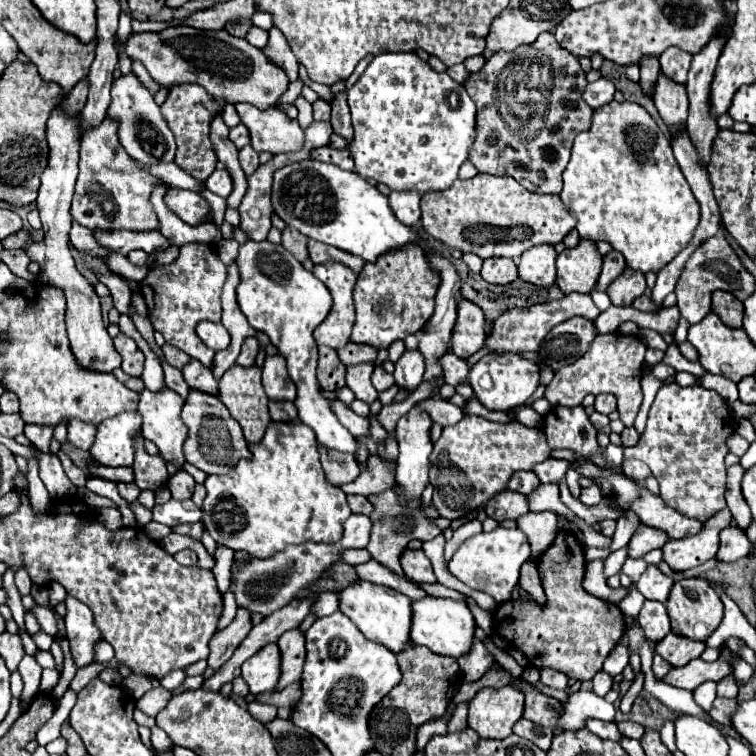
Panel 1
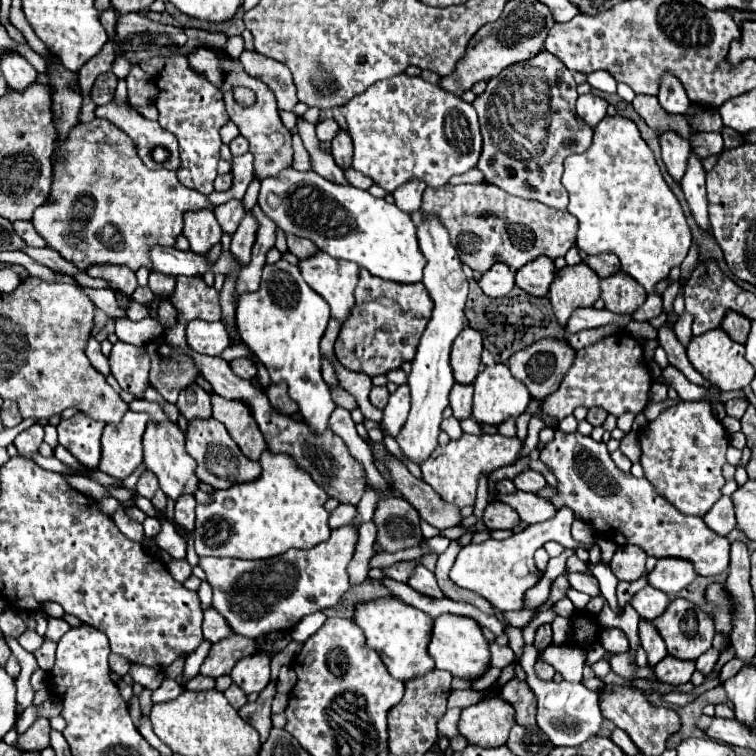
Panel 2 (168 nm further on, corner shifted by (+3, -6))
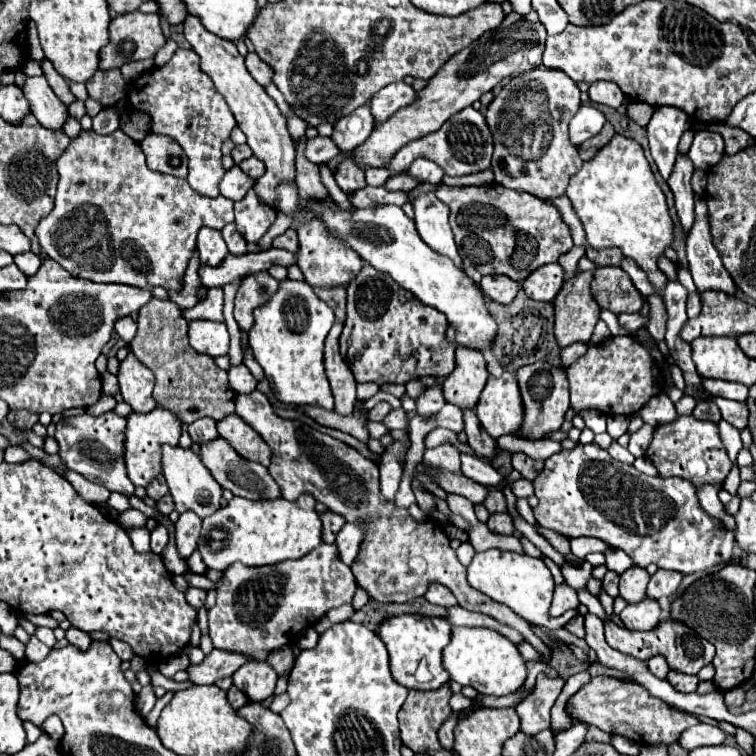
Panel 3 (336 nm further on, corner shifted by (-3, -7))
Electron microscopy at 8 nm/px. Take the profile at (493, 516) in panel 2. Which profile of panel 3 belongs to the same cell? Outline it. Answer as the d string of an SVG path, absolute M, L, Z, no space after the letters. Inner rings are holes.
M495 512L495 514L491 514L491 518L487 520L487 526L493 532L499 532L499 534L513 534L515 532L513 516L509 512Z

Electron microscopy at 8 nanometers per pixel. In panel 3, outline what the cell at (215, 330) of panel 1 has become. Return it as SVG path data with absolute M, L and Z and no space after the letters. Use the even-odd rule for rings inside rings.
M195 320L189 324L189 344L209 356L223 356L229 350L229 332L225 322Z

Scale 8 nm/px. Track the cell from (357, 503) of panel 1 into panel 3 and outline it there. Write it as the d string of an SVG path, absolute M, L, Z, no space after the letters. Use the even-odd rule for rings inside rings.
M325 512L321 514L321 520L323 520L323 540L331 544L337 538L337 532L343 528L345 518L335 512Z

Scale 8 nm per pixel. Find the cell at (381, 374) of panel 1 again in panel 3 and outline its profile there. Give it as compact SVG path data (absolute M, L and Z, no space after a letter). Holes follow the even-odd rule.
M379 402L379 404L375 404L375 406L367 412L367 418L369 418L369 420L375 420L375 422L381 422L381 420L387 416L389 410L391 410L391 406L389 406L387 402Z

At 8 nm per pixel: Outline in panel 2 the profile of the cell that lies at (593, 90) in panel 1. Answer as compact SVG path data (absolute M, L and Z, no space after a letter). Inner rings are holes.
M587 93L587 95L579 95L577 99L577 115L589 125L589 127L595 127L603 117L605 117L605 111L607 111L607 101L593 95L593 93Z

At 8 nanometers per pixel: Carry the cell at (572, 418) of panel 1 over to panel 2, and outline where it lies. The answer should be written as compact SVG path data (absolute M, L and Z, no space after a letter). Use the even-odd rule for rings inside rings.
M555 431L555 439L545 445L539 459L549 467L549 471L557 479L555 495L549 499L555 505L555 509L569 507L573 511L575 519L581 519L581 521L589 523L597 531L597 535L603 535L617 545L627 545L627 543L637 545L649 557L655 557L655 559L661 559L661 557L685 559L685 561L693 563L697 575L705 575L705 577L719 575L729 567L729 541L727 541L727 537L721 537L715 531L711 531L703 523L701 517L681 515L681 511L677 511L673 505L669 505L669 501L661 493L657 493L655 487L645 477L637 479L631 473L623 473L621 469L617 469L617 465L613 463L605 443L597 443L591 437L585 437L577 431L569 433L569 435L565 435L561 431Z

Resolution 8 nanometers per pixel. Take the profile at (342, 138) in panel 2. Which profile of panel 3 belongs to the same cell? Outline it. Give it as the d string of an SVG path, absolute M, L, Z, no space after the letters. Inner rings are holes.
M343 158L339 168L335 170L335 180L339 184L339 188L349 194L349 192L355 192L359 188L365 186L365 174L363 174L363 168L359 168L351 158Z

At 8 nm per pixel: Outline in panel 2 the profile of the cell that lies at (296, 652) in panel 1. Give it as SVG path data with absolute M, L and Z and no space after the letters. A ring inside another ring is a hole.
M269 683L265 687L265 691L261 691L259 699L255 703L245 703L241 709L239 709L239 715L243 719L247 719L247 723L251 727L257 729L259 737L261 737L261 743L267 741L269 737L269 731L271 731L271 701L275 697L275 683Z

